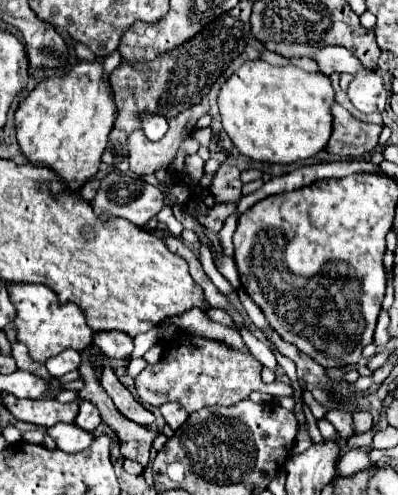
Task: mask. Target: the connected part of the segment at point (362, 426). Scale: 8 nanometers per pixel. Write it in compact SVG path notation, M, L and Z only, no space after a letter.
M356 411L354 415L354 435L362 435L372 429L372 415L368 411Z

